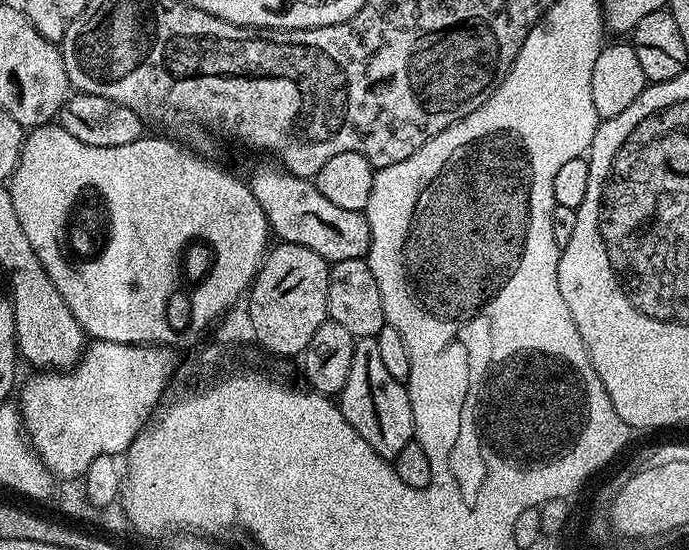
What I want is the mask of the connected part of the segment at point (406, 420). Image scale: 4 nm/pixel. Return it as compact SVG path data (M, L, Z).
M362 336L356 340L350 374L346 377L346 386L338 394L338 407L345 422L359 434L361 441L367 447L369 444L378 455L385 456L388 462L395 461L396 455L407 444L413 443L416 419L407 387L387 372L374 336Z

